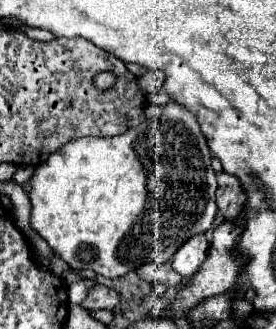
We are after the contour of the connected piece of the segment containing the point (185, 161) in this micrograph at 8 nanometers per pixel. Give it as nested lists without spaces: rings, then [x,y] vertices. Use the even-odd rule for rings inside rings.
[[[169,104],[171,108],[167,110],[167,114],[159,116],[159,118],[147,118],[145,122],[141,122],[135,128],[129,128],[127,132],[119,134],[119,136],[111,136],[111,138],[81,138],[75,142],[69,142],[69,146],[63,146],[61,150],[57,150],[57,154],[53,154],[47,162],[43,162],[35,176],[29,180],[29,198],[33,204],[31,210],[31,226],[41,234],[41,238],[45,238],[49,242],[49,246],[71,266],[71,268],[79,268],[79,270],[87,270],[91,268],[93,272],[105,276],[105,278],[117,278],[117,276],[125,276],[129,270],[137,270],[139,266],[147,264],[147,262],[169,262],[173,258],[173,254],[191,238],[197,234],[203,234],[207,230],[211,230],[215,214],[217,214],[217,206],[215,206],[215,190],[217,190],[217,180],[215,180],[215,172],[211,168],[211,156],[209,156],[209,148],[207,148],[207,140],[201,134],[201,128],[197,124],[197,120],[193,118],[193,114],[181,110],[177,104]],[[141,164],[145,166],[147,174],[149,174],[149,186],[141,186]]]

